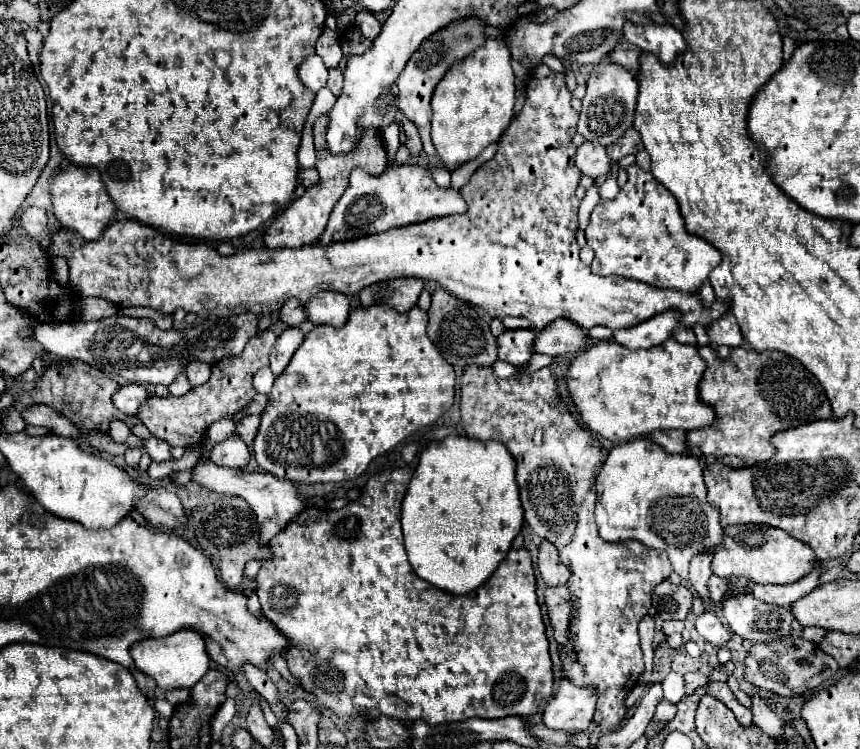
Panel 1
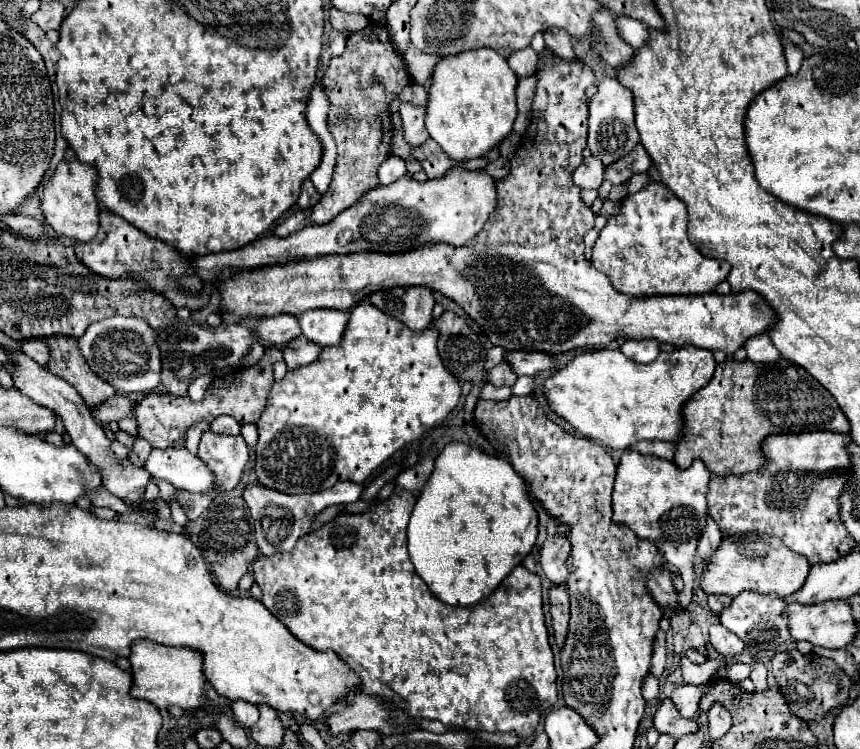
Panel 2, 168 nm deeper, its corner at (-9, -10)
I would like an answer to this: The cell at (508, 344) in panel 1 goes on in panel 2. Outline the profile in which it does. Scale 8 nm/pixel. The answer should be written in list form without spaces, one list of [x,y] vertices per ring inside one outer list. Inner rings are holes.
[[[502,360],[498,366],[494,366],[488,372],[488,382],[492,382],[494,386],[514,386],[518,376],[514,376],[514,372],[510,372],[510,364],[506,364],[506,360]]]

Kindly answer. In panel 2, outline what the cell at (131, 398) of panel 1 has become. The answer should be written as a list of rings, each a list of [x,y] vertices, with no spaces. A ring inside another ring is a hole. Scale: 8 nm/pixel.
[[[114,396],[106,400],[102,406],[96,406],[92,410],[92,416],[100,424],[110,424],[110,422],[120,422],[124,418],[130,418],[134,414],[134,402],[128,396]]]

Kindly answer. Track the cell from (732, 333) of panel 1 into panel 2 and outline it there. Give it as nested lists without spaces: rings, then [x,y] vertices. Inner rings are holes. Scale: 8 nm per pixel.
[[[766,334],[748,338],[744,342],[744,350],[748,354],[748,360],[752,362],[774,362],[780,358],[780,352],[774,348],[774,344]]]

